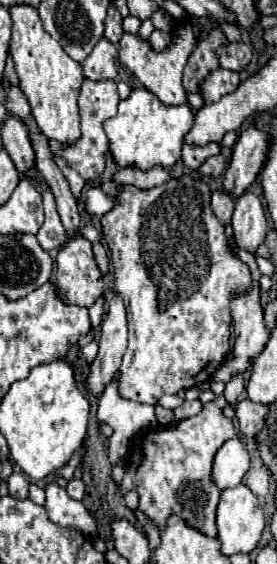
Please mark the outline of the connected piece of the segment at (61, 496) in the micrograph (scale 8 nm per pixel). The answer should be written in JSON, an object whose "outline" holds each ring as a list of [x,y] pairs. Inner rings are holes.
{"outline":[[[56,482],[46,486],[46,514],[50,522],[58,526],[68,526],[74,530],[80,530],[88,538],[97,537],[97,526],[94,518],[88,514],[82,502],[72,500],[64,488],[60,488]]]}

